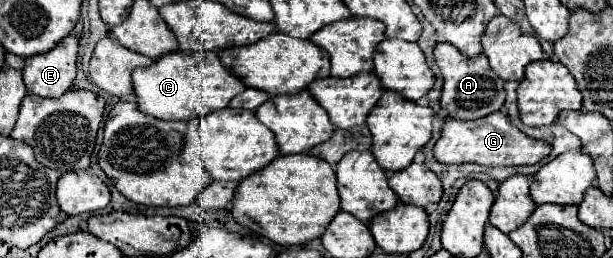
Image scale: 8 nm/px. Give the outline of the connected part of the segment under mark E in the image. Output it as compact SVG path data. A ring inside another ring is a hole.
M66 36L52 50L24 60L22 76L28 92L46 98L58 98L72 88L76 78L78 38Z

